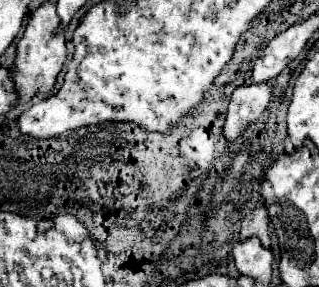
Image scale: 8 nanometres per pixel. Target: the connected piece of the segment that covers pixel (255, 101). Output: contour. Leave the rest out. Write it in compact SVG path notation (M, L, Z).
M266 83L238 87L232 93L232 101L228 107L224 137L230 143L236 141L240 133L262 115L262 111L270 103L270 97L272 97L272 87L268 87Z

